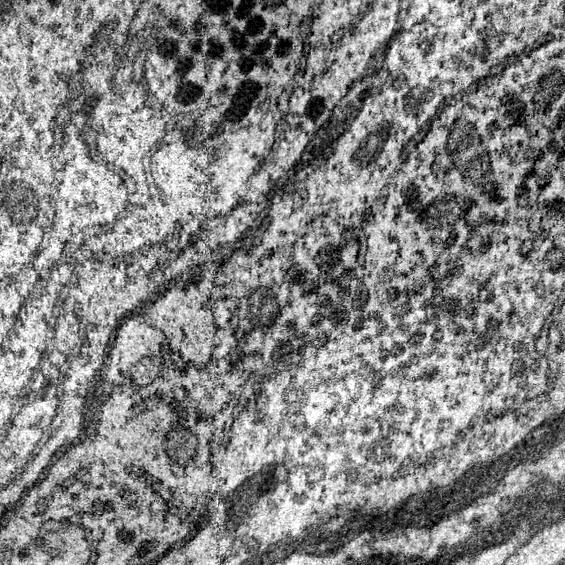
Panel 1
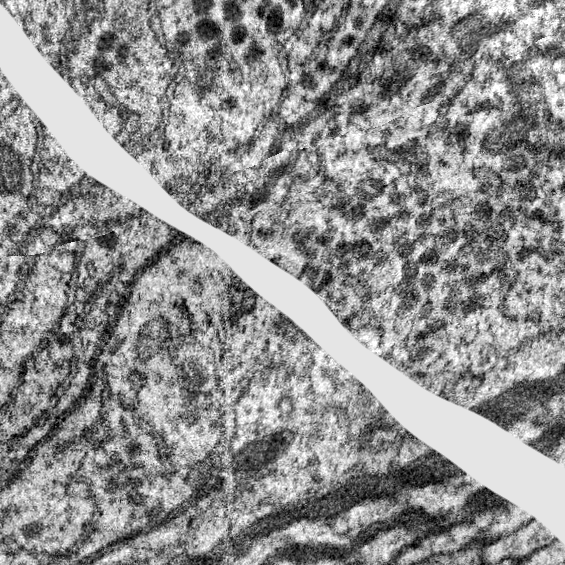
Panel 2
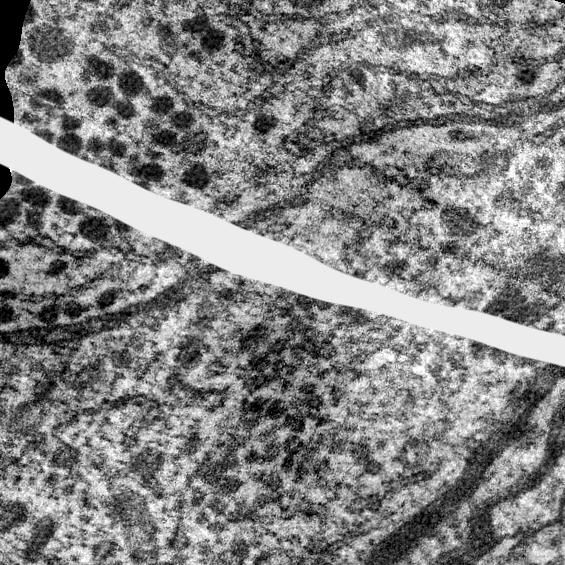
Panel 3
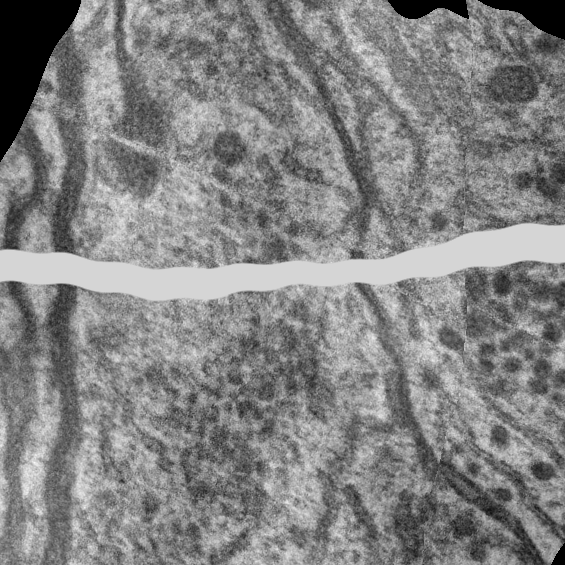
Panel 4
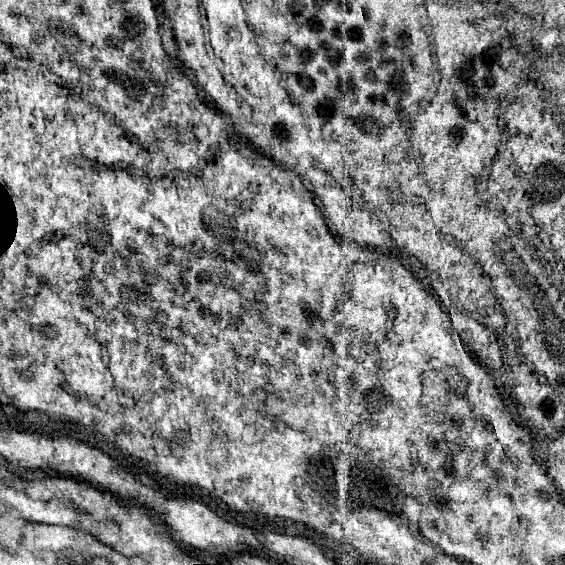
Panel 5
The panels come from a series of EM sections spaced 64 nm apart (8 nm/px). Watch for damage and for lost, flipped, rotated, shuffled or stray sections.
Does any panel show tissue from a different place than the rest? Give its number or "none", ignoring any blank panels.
none

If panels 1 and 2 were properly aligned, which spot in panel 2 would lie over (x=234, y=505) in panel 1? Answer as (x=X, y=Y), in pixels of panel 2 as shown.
(x=243, y=468)

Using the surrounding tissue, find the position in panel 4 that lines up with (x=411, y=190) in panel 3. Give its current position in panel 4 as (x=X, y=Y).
(x=287, y=168)

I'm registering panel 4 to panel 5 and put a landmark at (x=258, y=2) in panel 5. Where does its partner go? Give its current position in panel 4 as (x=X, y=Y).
(x=539, y=426)

